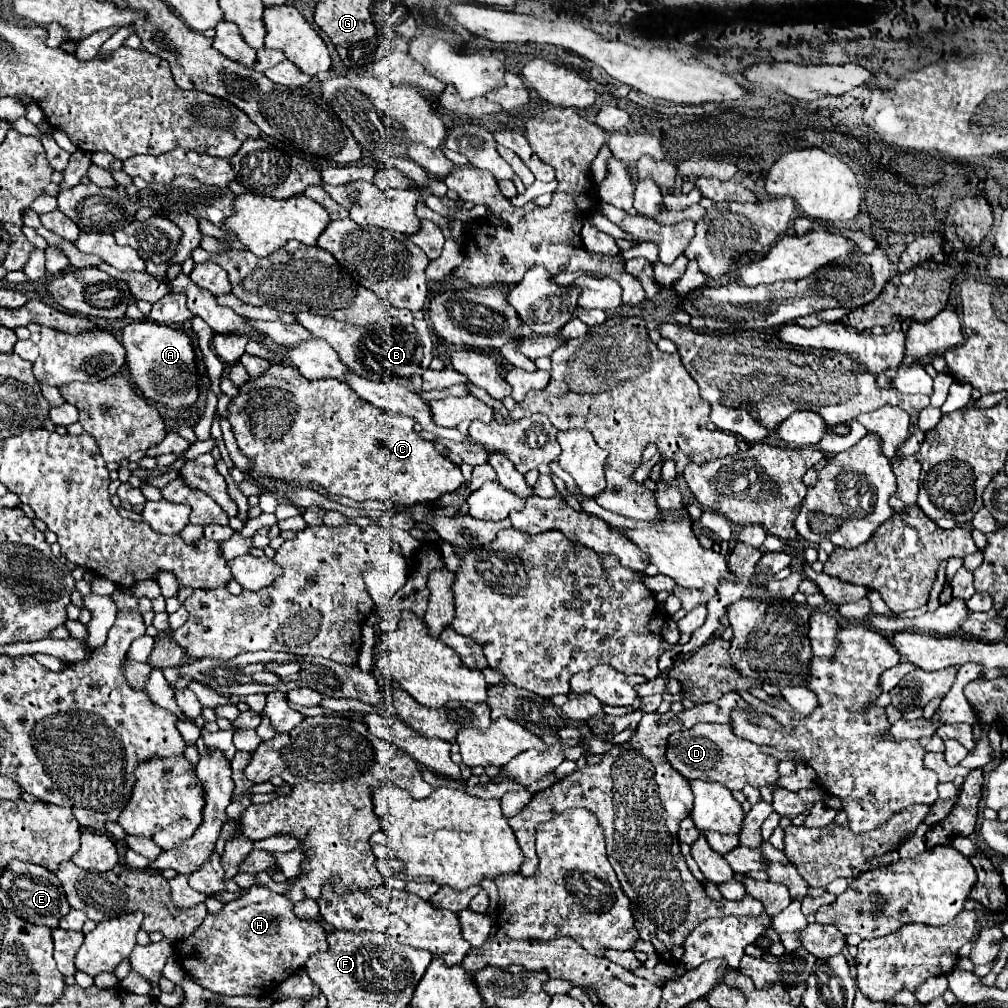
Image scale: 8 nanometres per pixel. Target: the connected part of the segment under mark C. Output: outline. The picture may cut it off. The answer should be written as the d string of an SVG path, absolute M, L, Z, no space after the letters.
M272 365L262 377L258 379L250 379L242 389L240 395L232 401L230 405L230 425L236 437L236 443L240 447L240 451L252 461L254 469L248 473L254 479L298 479L298 481L314 481L320 483L328 493L334 495L344 495L356 501L366 501L366 499L380 499L386 505L416 505L416 503L428 503L428 501L436 501L440 499L444 493L452 493L456 491L462 483L462 471L458 465L454 465L450 459L446 459L444 455L440 455L434 449L432 441L426 441L420 437L418 431L414 431L414 419L382 409L382 407L374 407L372 403L360 399L354 391L348 389L348 385L344 381L338 379L318 379L318 381L308 381L300 375L300 371L296 371L296 367L284 367L284 365Z

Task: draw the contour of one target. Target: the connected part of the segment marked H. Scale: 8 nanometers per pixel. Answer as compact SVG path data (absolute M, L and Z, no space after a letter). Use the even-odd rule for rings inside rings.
M250 887L236 901L224 905L218 915L206 915L202 925L188 937L176 943L176 959L180 961L184 973L188 973L194 983L202 989L224 997L268 997L276 991L276 985L288 979L294 971L302 969L308 957L316 951L326 951L326 931L320 923L300 919L292 913L292 901L286 895L278 895L268 887Z

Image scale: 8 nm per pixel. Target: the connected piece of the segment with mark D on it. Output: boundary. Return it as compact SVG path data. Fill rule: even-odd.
M698 723L688 731L678 731L668 739L666 757L670 765L676 771L680 771L688 781L694 781L694 779L718 781L730 791L742 789L744 785L762 787L768 783L776 783L778 779L778 771L776 771L778 761L770 755L764 755L760 751L760 745L736 737L730 725Z

